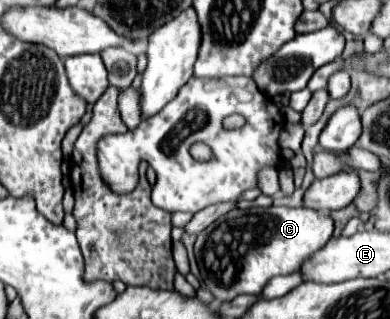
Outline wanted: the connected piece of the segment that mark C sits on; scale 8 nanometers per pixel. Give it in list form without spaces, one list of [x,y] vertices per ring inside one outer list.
[[[234,208],[196,238],[194,254],[202,284],[216,302],[230,302],[240,294],[260,294],[270,278],[298,272],[302,264],[330,240],[332,230],[332,218],[318,216],[312,208]]]

